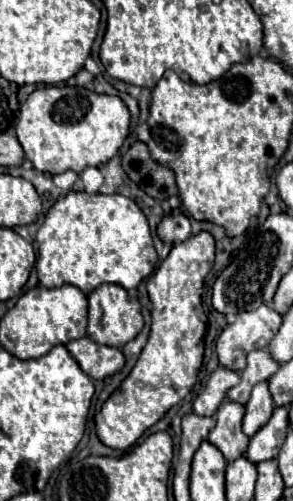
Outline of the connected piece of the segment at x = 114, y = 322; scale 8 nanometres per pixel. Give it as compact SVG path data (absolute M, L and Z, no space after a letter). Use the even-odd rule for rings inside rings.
M104 283L96 287L90 295L90 311L88 311L88 337L100 345L110 345L110 347L124 347L128 341L132 341L144 321L142 321L142 305L136 297L130 297L128 291L116 283Z

